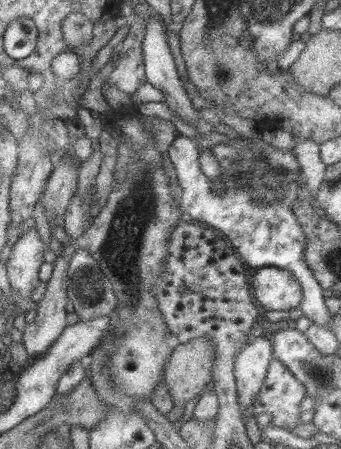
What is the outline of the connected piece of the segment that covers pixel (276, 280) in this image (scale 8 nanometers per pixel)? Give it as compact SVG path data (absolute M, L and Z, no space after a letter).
M265 267L253 273L254 291L265 310L289 311L302 307L302 284L289 269Z

